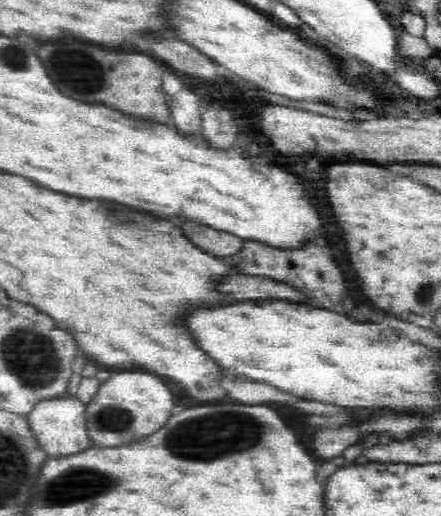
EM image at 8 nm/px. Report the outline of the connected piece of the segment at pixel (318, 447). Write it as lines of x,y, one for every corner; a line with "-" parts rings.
339,428
329,431
317,431
313,437
313,455
317,459
339,457
347,447
353,446
357,439
355,428

